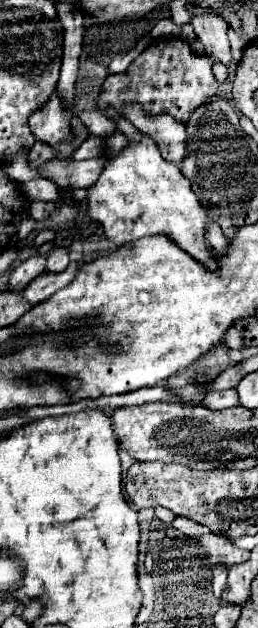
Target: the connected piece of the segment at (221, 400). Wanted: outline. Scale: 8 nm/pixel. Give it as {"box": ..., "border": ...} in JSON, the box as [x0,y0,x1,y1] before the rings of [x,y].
{"box":[204,388,240,410],"border":[[[236,388],[214,392],[204,398],[204,405],[213,410],[222,410],[240,405]]]}

